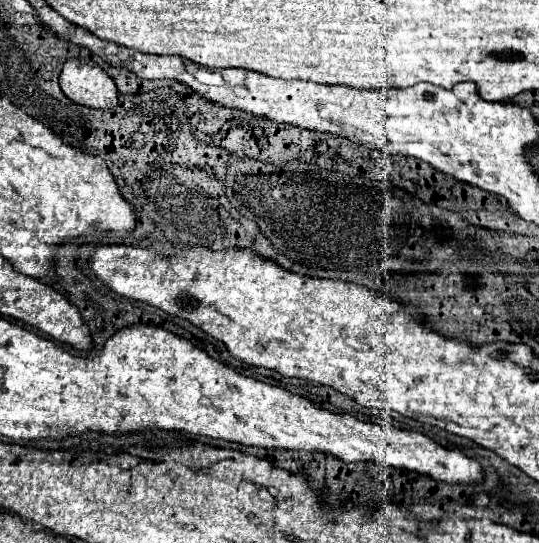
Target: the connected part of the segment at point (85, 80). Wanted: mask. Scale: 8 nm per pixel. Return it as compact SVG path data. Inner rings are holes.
M68 59L60 73L60 87L70 101L84 107L112 109L118 105L114 79L92 61Z

